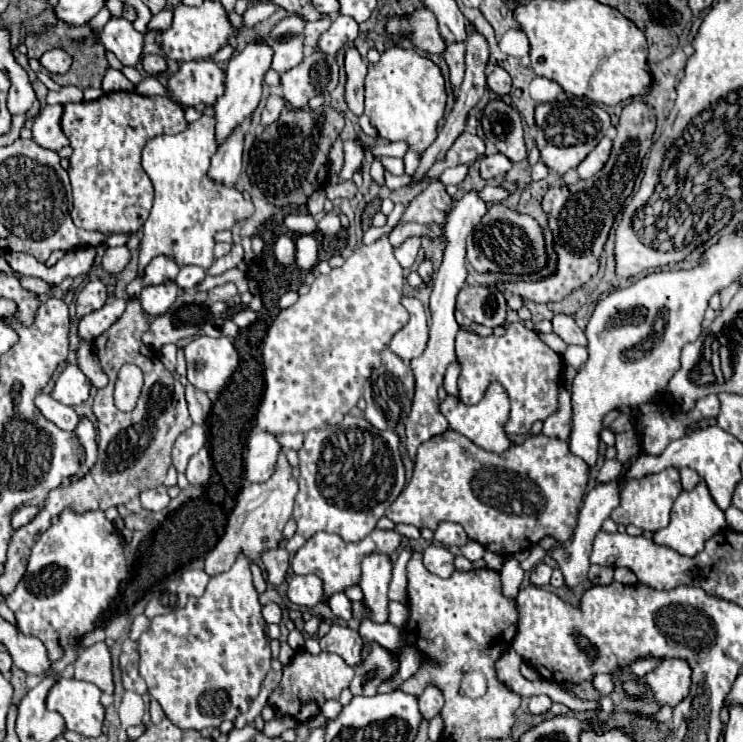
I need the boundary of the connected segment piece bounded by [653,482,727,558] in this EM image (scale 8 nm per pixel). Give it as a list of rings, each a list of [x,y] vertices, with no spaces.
[[[699,482],[693,490],[683,490],[679,494],[679,498],[675,500],[671,510],[671,524],[661,532],[655,532],[653,540],[656,544],[665,545],[667,548],[673,548],[677,554],[681,556],[697,556],[703,550],[703,544],[717,532],[725,530],[727,522],[725,522],[725,514],[717,508],[717,504],[713,502],[705,482]]]

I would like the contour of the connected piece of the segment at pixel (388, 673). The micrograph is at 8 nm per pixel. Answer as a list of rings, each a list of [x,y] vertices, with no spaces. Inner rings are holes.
[[[369,642],[369,654],[361,664],[355,666],[355,676],[351,680],[351,692],[359,696],[377,694],[379,686],[395,676],[399,670],[399,656],[383,648],[379,642]]]

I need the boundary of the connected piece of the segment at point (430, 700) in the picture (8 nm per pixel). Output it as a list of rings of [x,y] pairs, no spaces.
[[[429,684],[425,692],[419,696],[419,710],[423,718],[431,720],[435,714],[441,712],[441,708],[443,708],[443,692],[437,686]]]

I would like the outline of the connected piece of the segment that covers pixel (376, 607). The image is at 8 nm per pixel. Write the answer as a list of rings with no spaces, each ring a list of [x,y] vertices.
[[[369,554],[363,560],[363,574],[361,574],[361,590],[365,594],[365,602],[369,606],[367,618],[375,624],[385,624],[389,618],[389,598],[387,588],[391,582],[391,562],[389,556]]]

